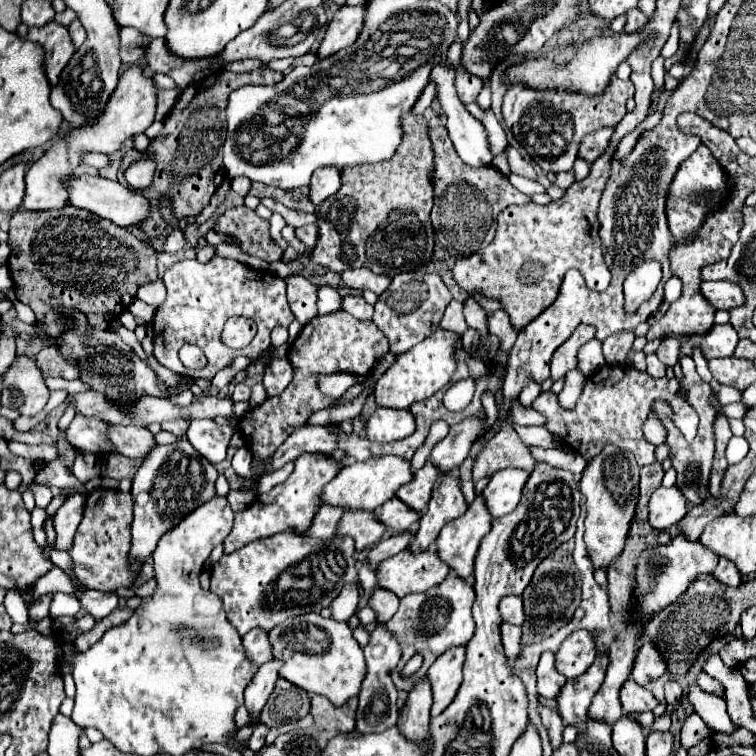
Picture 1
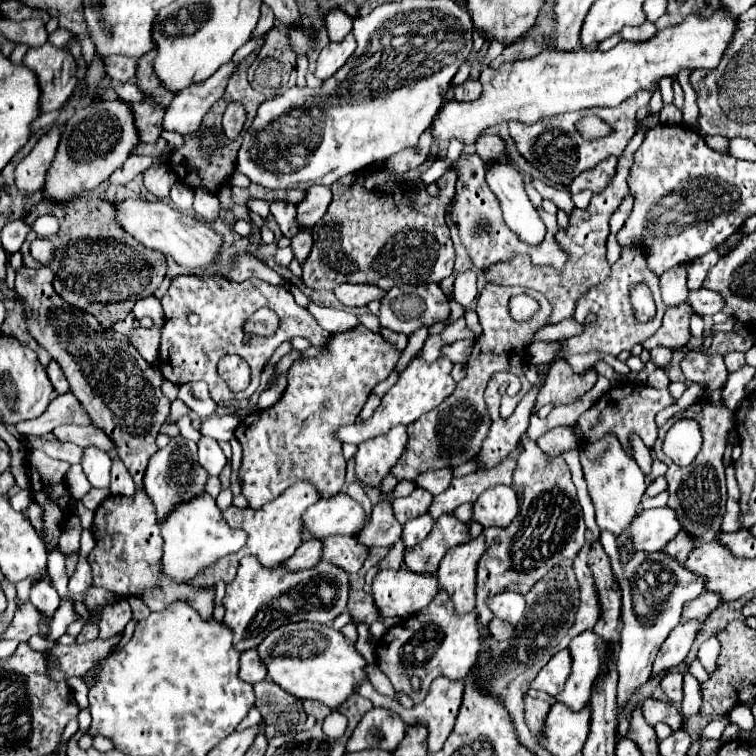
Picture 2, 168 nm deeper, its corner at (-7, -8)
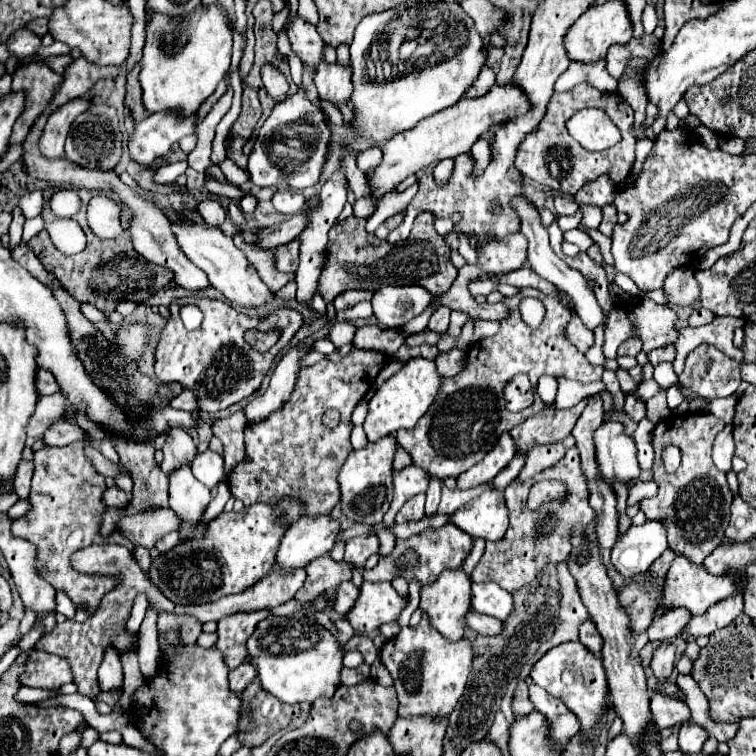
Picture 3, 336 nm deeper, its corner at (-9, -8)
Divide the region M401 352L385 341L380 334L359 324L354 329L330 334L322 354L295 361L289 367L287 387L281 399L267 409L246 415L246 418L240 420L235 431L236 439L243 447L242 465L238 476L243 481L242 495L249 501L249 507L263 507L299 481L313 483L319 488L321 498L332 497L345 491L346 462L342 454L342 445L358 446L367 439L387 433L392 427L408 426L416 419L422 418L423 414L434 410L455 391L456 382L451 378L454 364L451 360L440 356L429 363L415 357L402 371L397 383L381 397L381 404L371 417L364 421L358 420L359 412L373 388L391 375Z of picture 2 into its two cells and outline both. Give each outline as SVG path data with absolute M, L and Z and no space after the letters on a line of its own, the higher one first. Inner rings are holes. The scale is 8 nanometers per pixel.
M359 324L354 329L330 334L322 354L295 361L289 367L287 387L281 399L267 409L246 415L235 431L236 439L243 447L238 476L243 481L242 495L249 501L249 507L263 507L299 481L313 483L319 488L321 498L345 491L346 462L342 454L342 443L336 442L336 428L354 424L358 420L359 412L373 388L391 375L401 352L380 334Z
M443 356L431 363L415 357L402 371L397 383L381 397L381 404L369 419L357 420L354 424L336 428L334 434L336 442L342 443L342 445L353 444L358 446L367 439L387 433L392 427L408 426L414 423L416 419L422 418L423 414L434 410L455 391L456 382L451 378L453 365L451 360Z

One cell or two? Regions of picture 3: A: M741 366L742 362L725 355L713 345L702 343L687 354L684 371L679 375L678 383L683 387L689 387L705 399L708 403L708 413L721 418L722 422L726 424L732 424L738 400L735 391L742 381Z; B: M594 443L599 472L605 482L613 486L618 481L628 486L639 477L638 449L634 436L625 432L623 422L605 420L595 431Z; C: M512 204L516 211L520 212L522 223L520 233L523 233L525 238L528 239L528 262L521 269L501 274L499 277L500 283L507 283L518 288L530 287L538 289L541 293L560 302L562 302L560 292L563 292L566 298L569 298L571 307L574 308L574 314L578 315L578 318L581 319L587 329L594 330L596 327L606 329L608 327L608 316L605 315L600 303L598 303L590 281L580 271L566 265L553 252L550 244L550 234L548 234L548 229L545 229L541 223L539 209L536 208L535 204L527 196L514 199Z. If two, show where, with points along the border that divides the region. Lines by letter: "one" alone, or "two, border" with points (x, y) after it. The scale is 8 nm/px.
A: two, border (734, 395), (710, 398), (707, 401)
B: one
C: two, border (527, 265), (548, 280), (559, 292)

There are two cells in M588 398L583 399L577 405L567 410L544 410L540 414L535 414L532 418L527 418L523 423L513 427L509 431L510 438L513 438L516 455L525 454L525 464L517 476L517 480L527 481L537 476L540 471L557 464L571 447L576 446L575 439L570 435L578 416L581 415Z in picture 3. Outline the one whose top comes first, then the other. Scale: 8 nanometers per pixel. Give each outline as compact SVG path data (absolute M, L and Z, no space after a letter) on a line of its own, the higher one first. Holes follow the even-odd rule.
M588 398L567 410L544 410L509 431L516 455L527 454L535 446L552 445L568 437Z
M569 435L552 445L535 446L525 454L525 464L517 476L517 480L527 481L537 476L540 471L557 464L571 447L576 446L575 439Z

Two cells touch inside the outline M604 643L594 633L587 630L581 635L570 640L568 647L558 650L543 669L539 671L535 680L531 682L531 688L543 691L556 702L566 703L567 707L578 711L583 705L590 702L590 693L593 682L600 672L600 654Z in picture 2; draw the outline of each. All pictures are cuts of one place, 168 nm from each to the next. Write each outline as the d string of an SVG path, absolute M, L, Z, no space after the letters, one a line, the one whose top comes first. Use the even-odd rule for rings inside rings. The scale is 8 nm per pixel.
M587 630L570 640L566 648L571 656L571 673L564 683L563 692L553 701L566 703L575 711L590 702L592 685L600 672L603 645L593 630Z
M568 649L558 650L542 668L535 676L535 680L532 680L531 688L547 693L553 700L563 692L564 683L571 673L571 656Z

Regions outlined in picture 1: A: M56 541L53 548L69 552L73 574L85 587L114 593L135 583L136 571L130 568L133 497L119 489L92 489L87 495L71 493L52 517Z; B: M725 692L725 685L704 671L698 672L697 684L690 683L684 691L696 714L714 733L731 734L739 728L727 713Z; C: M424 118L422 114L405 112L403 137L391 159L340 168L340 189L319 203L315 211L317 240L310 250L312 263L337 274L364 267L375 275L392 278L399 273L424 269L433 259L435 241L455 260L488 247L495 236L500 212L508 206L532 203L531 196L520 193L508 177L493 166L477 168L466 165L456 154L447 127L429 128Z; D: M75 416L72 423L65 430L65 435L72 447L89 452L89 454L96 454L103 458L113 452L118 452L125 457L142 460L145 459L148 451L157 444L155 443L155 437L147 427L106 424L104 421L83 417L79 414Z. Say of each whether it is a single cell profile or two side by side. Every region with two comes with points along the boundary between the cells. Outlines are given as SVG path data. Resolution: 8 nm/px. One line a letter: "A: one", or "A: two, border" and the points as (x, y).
A: two, border (86, 495), (82, 521), (75, 530), (71, 546), (68, 549), (69, 551)
B: two, border (696, 684), (706, 692), (724, 698)
C: two, border (429, 128), (428, 137), (432, 144), (431, 179), (434, 187), (430, 221), (435, 240)
D: two, border (108, 424), (106, 440), (115, 451)

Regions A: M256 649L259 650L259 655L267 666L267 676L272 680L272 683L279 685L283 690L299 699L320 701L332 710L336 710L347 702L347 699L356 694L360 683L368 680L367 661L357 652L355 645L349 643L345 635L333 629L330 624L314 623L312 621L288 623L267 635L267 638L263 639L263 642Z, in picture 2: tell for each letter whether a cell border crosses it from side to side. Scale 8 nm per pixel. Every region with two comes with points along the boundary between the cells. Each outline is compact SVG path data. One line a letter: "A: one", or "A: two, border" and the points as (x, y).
A: one

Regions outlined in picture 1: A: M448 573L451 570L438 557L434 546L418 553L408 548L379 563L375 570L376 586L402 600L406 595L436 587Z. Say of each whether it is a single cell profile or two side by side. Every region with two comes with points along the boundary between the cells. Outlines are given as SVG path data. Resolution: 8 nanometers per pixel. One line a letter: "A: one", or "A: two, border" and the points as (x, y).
A: one

